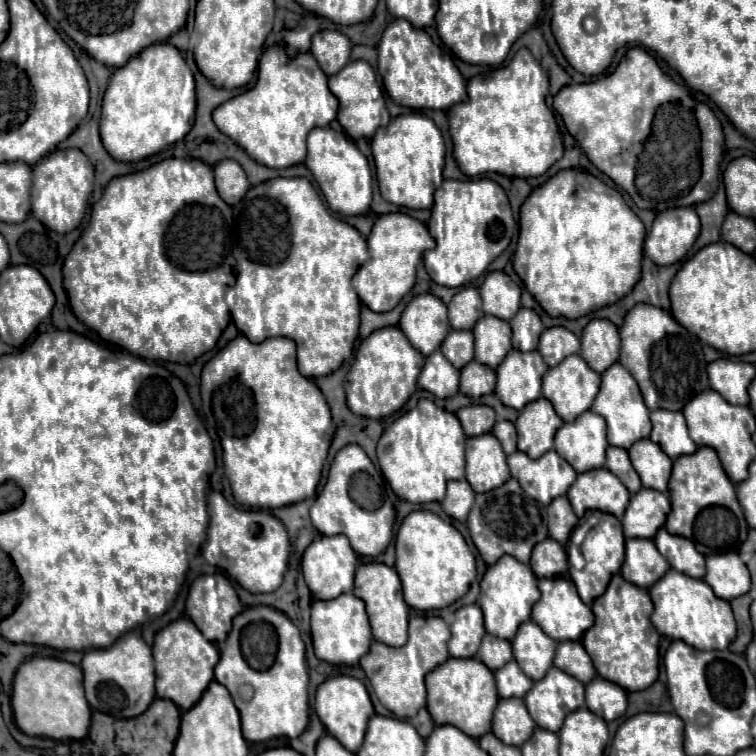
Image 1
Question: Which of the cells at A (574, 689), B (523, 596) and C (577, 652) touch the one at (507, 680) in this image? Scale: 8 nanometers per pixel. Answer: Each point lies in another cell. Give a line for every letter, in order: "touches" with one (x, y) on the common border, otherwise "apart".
A: touches (529, 689)
B: apart
C: apart

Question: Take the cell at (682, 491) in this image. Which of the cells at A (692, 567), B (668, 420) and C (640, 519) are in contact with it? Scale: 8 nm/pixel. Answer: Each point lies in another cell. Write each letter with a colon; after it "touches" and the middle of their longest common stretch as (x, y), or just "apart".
A: touches (676, 534)
B: touches (686, 454)
C: touches (670, 509)

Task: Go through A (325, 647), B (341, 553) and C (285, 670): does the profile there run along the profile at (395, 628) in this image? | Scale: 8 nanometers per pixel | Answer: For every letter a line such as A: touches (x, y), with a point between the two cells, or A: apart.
A: touches (366, 612)
B: touches (354, 576)
C: apart

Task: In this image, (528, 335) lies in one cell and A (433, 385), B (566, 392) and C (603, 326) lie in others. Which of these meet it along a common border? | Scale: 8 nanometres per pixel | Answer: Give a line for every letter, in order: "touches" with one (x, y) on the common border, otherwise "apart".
A: apart
B: apart
C: apart

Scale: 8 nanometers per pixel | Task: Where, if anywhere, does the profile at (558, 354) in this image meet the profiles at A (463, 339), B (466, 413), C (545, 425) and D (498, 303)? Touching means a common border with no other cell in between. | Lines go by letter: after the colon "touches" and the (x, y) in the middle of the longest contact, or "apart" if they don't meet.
A: apart
B: apart
C: apart
D: apart

